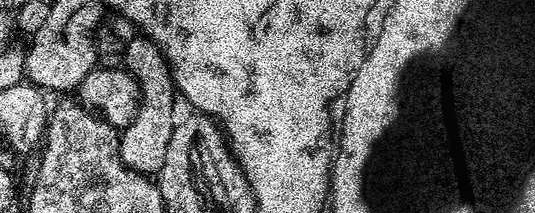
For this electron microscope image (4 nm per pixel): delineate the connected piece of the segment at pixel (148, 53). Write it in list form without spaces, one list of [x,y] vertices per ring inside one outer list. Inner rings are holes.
[[[144,35],[139,38],[130,41],[127,40],[124,48],[123,66],[134,76],[136,82],[139,83],[141,96],[138,113],[132,118],[131,123],[119,132],[120,159],[132,171],[154,175],[160,171],[162,163],[166,159],[167,146],[170,143],[170,137],[173,136],[173,129],[176,124],[176,116],[174,117],[174,97],[176,98],[176,90],[167,56],[162,54],[160,47],[148,36]]]

